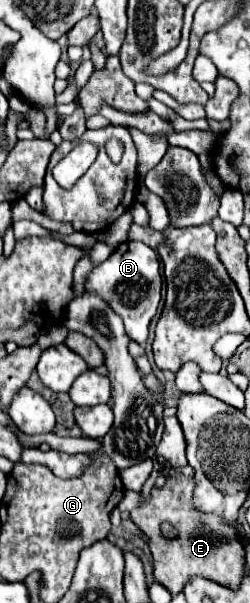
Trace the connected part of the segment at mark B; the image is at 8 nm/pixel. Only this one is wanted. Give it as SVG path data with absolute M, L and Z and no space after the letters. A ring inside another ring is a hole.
M135 240L119 244L103 264L95 266L89 272L85 280L85 290L99 294L113 308L113 312L121 316L125 332L131 340L135 340L137 344L145 344L149 322L155 316L161 300L161 274L159 274L157 252L147 244Z

